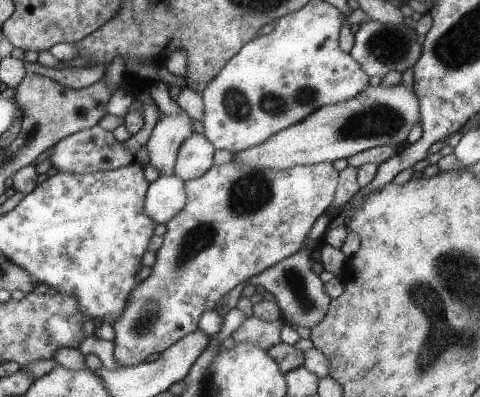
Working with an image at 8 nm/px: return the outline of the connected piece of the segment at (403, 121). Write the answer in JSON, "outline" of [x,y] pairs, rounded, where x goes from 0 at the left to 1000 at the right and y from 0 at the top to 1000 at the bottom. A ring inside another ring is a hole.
{"outline":[[[840,204],[817,219],[796,209],[781,217],[767,214],[727,252],[673,264],[629,305],[592,322],[588,332],[573,335],[546,360],[490,383],[485,406],[525,423],[590,428],[667,408],[698,408],[700,401],[725,401],[729,393],[783,368],[821,368],[833,375],[846,360],[854,325],[877,302],[873,244],[863,219],[846,217]]]}

